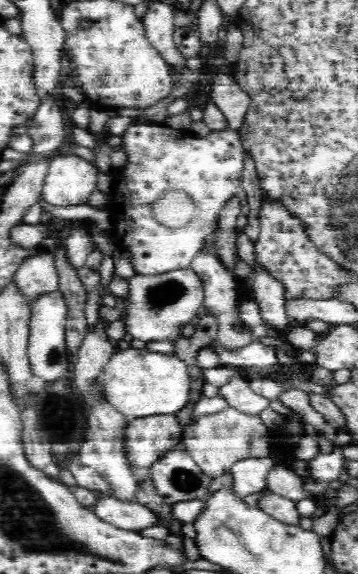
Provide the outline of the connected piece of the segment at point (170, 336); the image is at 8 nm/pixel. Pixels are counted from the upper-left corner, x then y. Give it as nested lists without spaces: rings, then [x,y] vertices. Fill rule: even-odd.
[[[189,266],[182,269],[158,272],[158,274],[135,273],[128,279],[128,290],[123,309],[124,328],[133,338],[146,343],[166,341],[174,344],[182,338],[182,328],[190,321],[203,305],[204,291],[202,281],[196,271]]]

